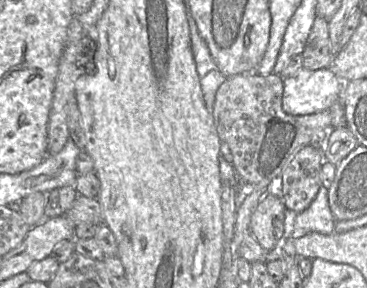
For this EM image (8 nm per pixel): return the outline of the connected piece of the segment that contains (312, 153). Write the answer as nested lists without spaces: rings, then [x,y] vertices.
[[[315,146],[301,148],[284,168],[281,194],[288,211],[299,214],[306,210],[317,196],[321,186],[321,169],[325,161]]]

